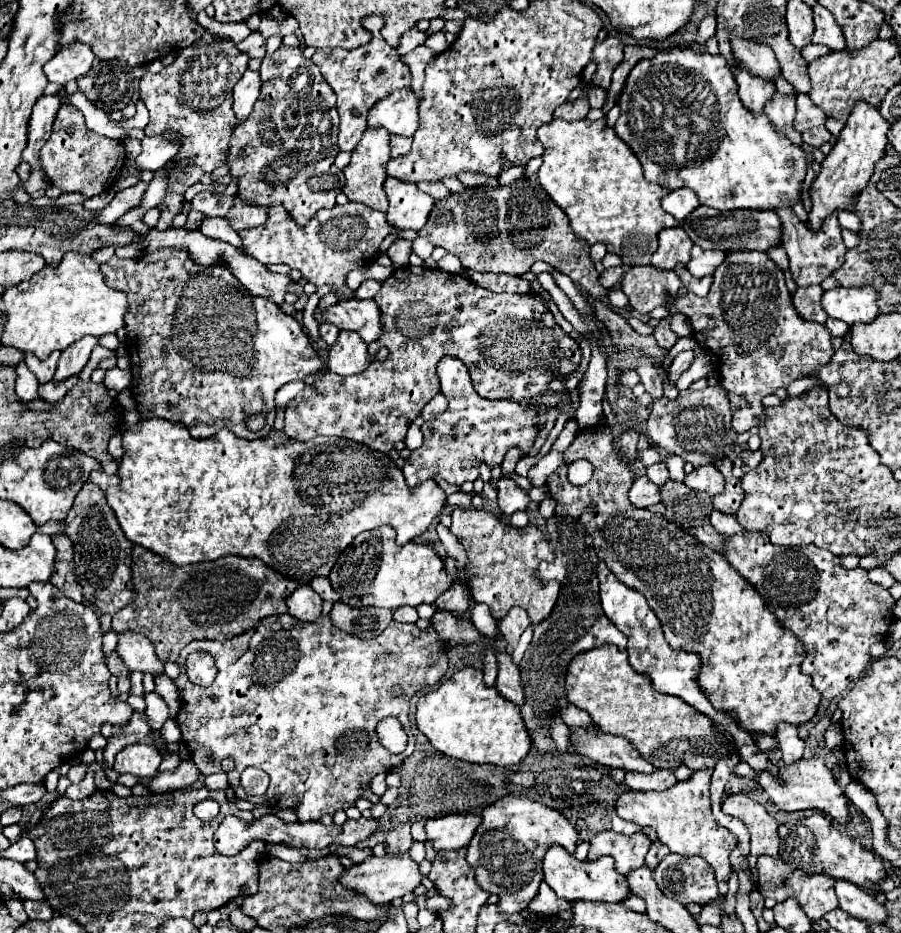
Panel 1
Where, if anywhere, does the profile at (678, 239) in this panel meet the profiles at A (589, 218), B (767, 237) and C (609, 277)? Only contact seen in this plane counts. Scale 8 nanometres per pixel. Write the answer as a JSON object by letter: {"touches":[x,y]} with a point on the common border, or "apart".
{"A":{"touches":[657,245]},"B":{"touches":[687,234]},"C":"apart"}

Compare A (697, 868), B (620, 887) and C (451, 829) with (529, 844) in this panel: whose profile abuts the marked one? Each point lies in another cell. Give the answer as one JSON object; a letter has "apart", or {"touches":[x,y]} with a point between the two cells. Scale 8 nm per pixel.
{"A":"apart","B":{"touches":[545,853]},"C":{"touches":[474,831]}}

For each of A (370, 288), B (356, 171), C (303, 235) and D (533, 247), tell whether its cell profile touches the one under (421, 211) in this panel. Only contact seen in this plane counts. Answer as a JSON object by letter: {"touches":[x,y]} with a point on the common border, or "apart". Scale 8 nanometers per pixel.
{"A":"apart","B":{"touches":[385,194]},"C":{"touches":[387,220]},"D":{"touches":[427,217]}}

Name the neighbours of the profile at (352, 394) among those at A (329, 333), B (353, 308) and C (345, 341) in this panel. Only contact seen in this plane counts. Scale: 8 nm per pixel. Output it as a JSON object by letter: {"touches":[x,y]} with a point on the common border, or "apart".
{"A":"apart","B":{"touches":[380,321]},"C":{"touches":[352,374]}}

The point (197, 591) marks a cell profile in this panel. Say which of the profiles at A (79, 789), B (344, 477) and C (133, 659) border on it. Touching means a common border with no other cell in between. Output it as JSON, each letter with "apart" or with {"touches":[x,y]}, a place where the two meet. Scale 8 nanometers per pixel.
{"A":"apart","B":{"touches":[217,559]},"C":{"touches":[148,639]}}

